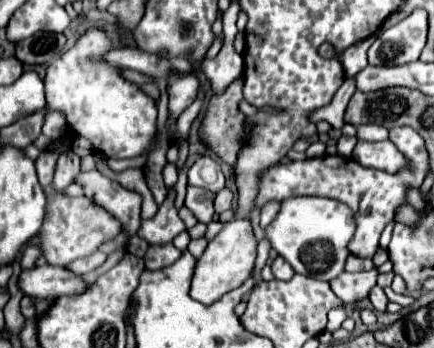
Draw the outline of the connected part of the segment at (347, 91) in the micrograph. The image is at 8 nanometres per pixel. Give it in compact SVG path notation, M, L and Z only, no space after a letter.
M347 78L347 80L343 82L343 86L337 90L335 98L331 100L331 104L327 104L325 108L313 112L311 120L313 120L313 122L327 120L333 128L341 128L341 126L343 126L343 112L345 112L345 106L347 106L349 98L353 96L353 92L355 92L353 78Z

